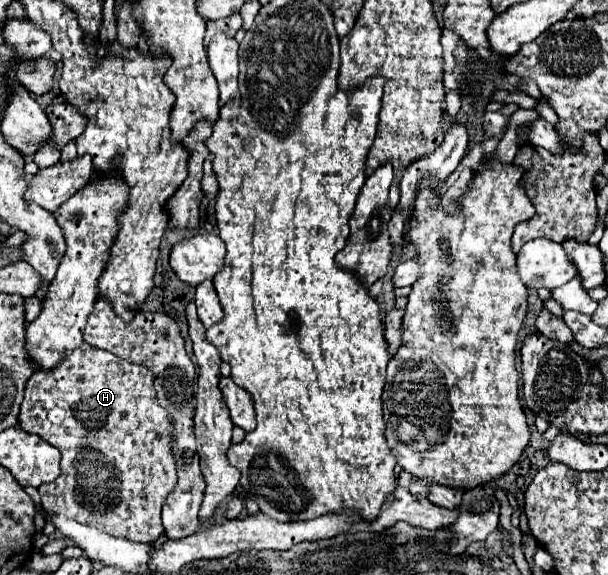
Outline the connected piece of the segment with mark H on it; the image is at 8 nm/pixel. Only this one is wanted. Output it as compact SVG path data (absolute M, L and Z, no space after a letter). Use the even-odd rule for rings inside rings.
M82 344L72 354L68 354L68 358L64 358L64 362L60 366L52 368L52 372L50 370L38 370L30 376L30 380L26 382L24 402L20 406L20 428L26 430L28 434L36 434L36 436L44 438L46 442L50 442L52 446L56 446L62 452L60 476L52 484L38 486L38 492L42 496L42 506L44 506L44 510L48 510L48 514L60 514L60 516L72 518L80 524L88 524L88 526L94 526L94 528L122 528L120 536L128 538L132 542L154 542L164 534L160 510L164 506L166 496L176 486L176 464L174 464L174 454L172 454L174 422L172 422L168 410L160 408L158 398L156 398L156 390L154 390L154 378L152 378L152 372L146 366L126 362L126 360L122 360L122 358L110 354L110 352Z

